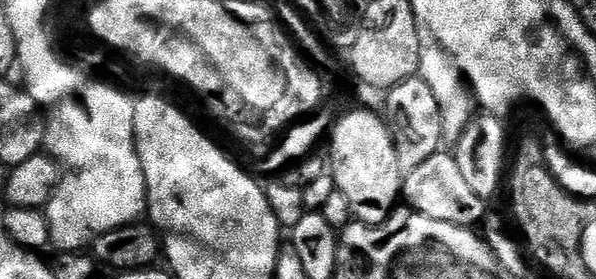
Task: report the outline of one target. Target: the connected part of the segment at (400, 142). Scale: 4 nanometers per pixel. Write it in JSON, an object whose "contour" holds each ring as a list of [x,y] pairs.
{"contour":[[[415,74],[404,78],[396,86],[385,89],[386,112],[384,119],[390,129],[390,137],[396,148],[396,158],[402,169],[409,170],[420,166],[424,158],[436,154],[443,147],[442,119],[440,118],[440,102],[436,102],[436,94],[432,94],[432,86]]]}

